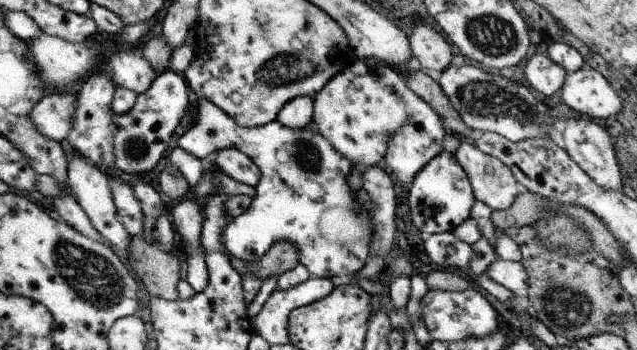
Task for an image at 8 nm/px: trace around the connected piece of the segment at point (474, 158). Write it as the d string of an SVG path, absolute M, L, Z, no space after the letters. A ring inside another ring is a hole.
M461 140L455 156L468 177L475 200L487 204L493 211L510 208L523 190L501 160L484 154L470 140Z

